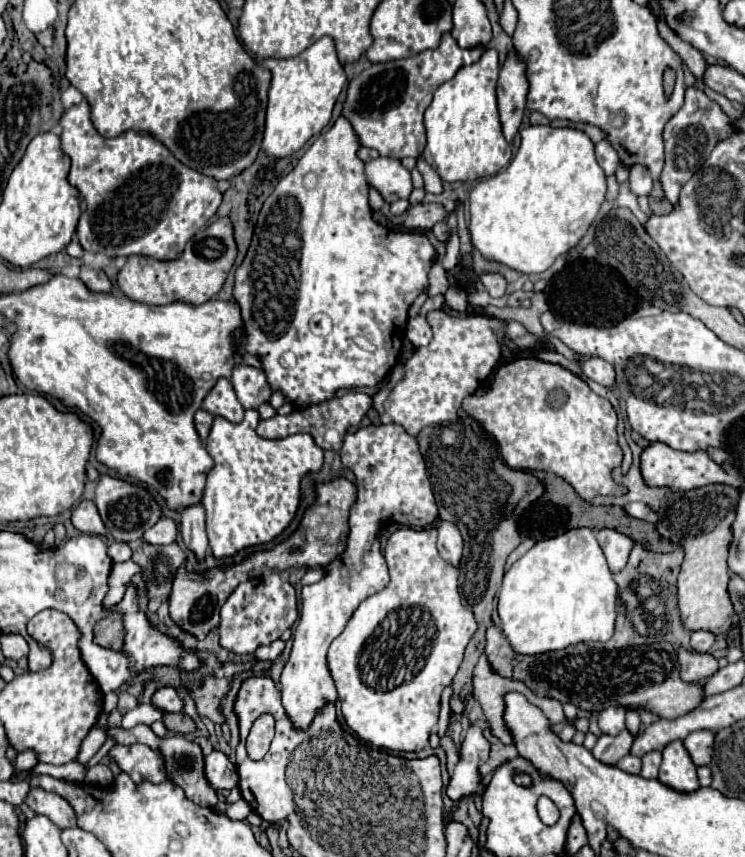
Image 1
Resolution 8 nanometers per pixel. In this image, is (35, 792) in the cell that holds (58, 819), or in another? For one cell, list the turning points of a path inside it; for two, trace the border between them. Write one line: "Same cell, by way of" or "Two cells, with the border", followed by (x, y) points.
Same cell, by way of (48, 804)

